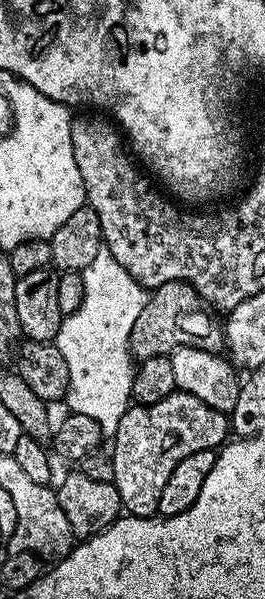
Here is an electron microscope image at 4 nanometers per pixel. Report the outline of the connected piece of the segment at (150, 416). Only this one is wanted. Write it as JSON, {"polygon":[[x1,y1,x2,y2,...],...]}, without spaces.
{"polygon":[[176,390,173,394,169,394,169,398,161,398,161,402,135,404,128,408,113,437,115,448,110,449,115,475,113,483,119,492,119,497,123,499,124,509,133,516,154,517,159,511,161,490,165,490,165,482,169,482,169,474,173,474,173,466,177,466,177,462,181,462,181,458,185,458,197,450,218,449,228,439,228,436,228,413,213,410,213,406,205,406,205,402,201,402,201,398,188,392]]}

